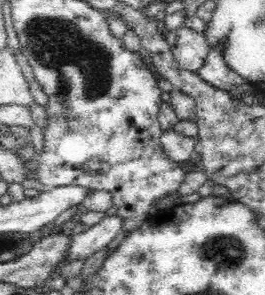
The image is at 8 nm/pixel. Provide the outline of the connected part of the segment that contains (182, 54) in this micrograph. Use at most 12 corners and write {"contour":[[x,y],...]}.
{"contour":[[183,26],[166,40],[181,68],[197,73],[211,49],[203,33]]}

